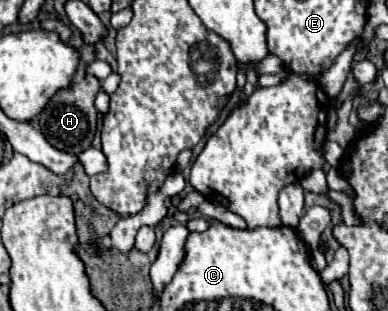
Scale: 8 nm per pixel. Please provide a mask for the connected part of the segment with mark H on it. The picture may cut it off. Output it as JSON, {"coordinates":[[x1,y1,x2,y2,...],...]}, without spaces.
{"coordinates":[[87,75,81,83,73,83,73,87,63,89,51,97,51,101,47,103,47,107,43,109,43,113,39,117,39,125,41,125,41,133,53,147,57,147,59,151,65,151,69,155,79,155,81,151,91,147,91,141,97,131,97,123,99,123,97,109,93,103,99,89,101,89,101,85,97,81,97,77]]}

